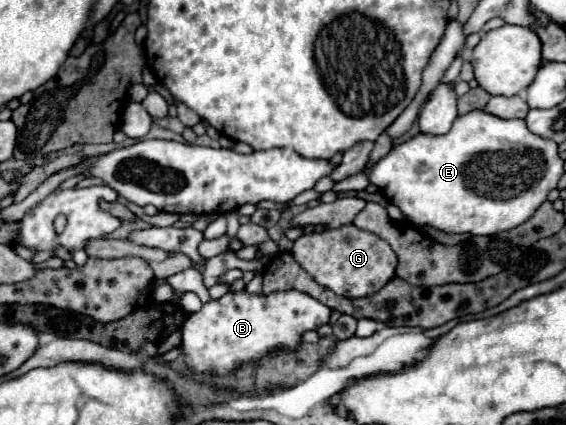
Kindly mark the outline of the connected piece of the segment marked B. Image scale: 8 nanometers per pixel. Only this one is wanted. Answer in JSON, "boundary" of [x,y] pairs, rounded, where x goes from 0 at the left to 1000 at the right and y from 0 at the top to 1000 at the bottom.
{"boundary":[[[433,682],[426,687],[401,687],[387,706],[362,711],[352,734],[341,734],[330,744],[330,753],[320,762],[320,809],[316,824],[327,838],[327,856],[352,875],[352,880],[405,880],[426,856],[447,852],[454,856],[461,842],[468,842],[475,828],[486,824],[525,824],[535,809],[535,786],[546,776],[560,776],[564,767],[581,758],[585,725],[557,706],[553,696],[528,687],[528,682],[504,682],[504,687],[482,687],[475,696],[468,692],[440,692]]]}

